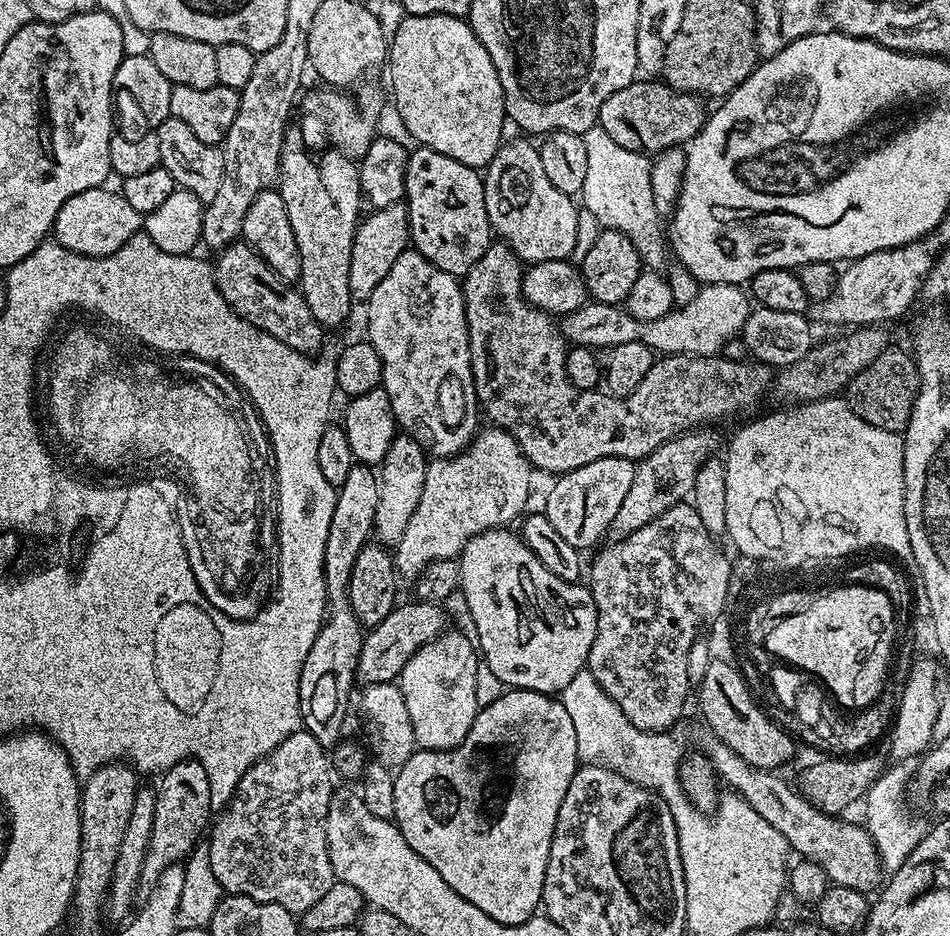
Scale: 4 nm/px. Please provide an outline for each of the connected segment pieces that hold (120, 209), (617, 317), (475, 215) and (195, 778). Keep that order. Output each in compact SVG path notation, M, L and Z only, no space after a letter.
M108 186L91 188L74 194L58 210L58 218L53 224L56 242L83 256L108 256L129 240L143 227L143 213L130 205L121 191L108 189Z
M705 284L698 298L690 302L690 306L673 307L662 318L640 321L629 314L627 307L585 302L578 310L563 317L558 327L569 345L582 348L604 350L622 346L622 342L641 340L643 344L649 344L656 354L715 356L727 340L743 333L749 311L750 300L743 287L734 284Z
M416 146L409 151L404 200L408 205L411 247L438 270L463 278L493 243L481 173L454 162L454 158L446 158L446 154L438 154L438 150Z
M182 760L167 768L159 780L160 785L155 785L154 788L154 830L150 830L150 846L146 850L140 875L141 885L144 886L155 884L162 870L181 863L205 835L214 816L214 810L210 806L210 778L206 778L202 762Z

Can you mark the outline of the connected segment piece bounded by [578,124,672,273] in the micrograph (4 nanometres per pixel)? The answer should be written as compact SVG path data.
M598 124L584 132L582 138L586 147L586 175L583 188L578 193L581 207L591 212L601 227L610 227L628 234L631 242L634 243L635 250L638 252L641 267L645 271L663 273L672 259L672 251L666 243L665 229L664 232L662 230L663 217L660 217L657 207L654 206L650 181L651 159L645 153L626 150Z

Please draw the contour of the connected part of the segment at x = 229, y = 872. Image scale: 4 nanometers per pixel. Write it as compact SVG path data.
M305 730L290 734L290 738L248 767L232 801L215 817L206 840L214 878L218 878L227 895L277 904L293 914L302 914L321 900L336 880L326 846L326 814L334 791L332 780L334 769L329 753L314 734Z

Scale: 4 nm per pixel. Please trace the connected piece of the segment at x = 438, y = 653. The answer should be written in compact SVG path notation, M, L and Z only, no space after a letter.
M444 630L431 644L422 646L401 670L398 683L402 696L406 698L406 710L410 713L410 726L414 726L414 738L421 749L429 748L439 752L448 752L458 747L470 734L474 718L478 711L476 703L476 685L478 666L482 663L477 645L471 635L463 636L460 632Z

